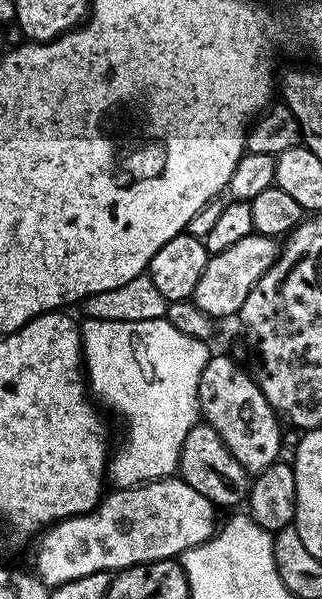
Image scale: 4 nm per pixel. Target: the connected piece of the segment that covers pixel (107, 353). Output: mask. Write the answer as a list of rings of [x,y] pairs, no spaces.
[[[86,318],[81,321],[80,331],[82,333],[82,359],[84,361],[84,376],[85,379],[88,381],[88,388],[89,391],[92,393],[93,399],[97,401],[99,405],[107,404],[108,407],[115,408],[115,410],[118,411],[120,415],[126,416],[126,441],[124,441],[123,444],[119,446],[118,453],[116,453],[115,456],[113,453],[113,455],[109,457],[108,460],[109,479],[111,481],[114,479],[116,482],[115,485],[117,485],[118,488],[133,488],[143,482],[149,482],[152,480],[164,480],[173,477],[178,470],[178,459],[180,458],[180,450],[184,446],[184,438],[188,438],[188,430],[192,430],[192,426],[194,424],[199,423],[200,420],[200,409],[198,406],[198,387],[200,386],[200,374],[204,370],[204,366],[206,365],[207,360],[209,360],[212,355],[211,349],[210,350],[206,349],[208,347],[205,343],[203,343],[203,341],[197,340],[194,337],[189,337],[188,334],[180,333],[180,331],[176,330],[175,326],[170,325],[165,318],[154,321],[100,321]]]

